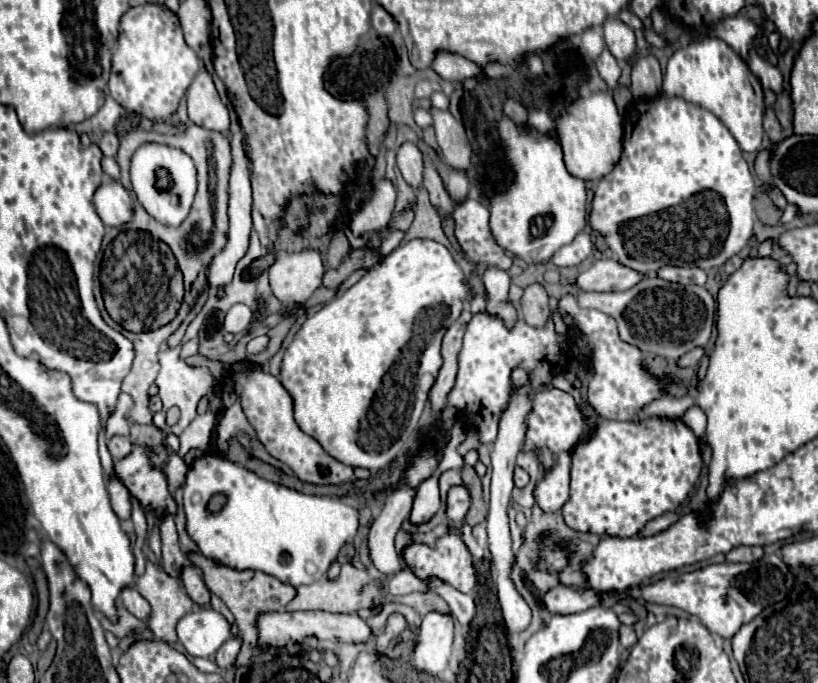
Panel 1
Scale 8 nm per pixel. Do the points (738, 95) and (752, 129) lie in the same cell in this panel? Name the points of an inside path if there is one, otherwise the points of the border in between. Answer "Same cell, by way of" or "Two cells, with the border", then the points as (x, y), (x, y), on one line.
Same cell, by way of (744, 110)

